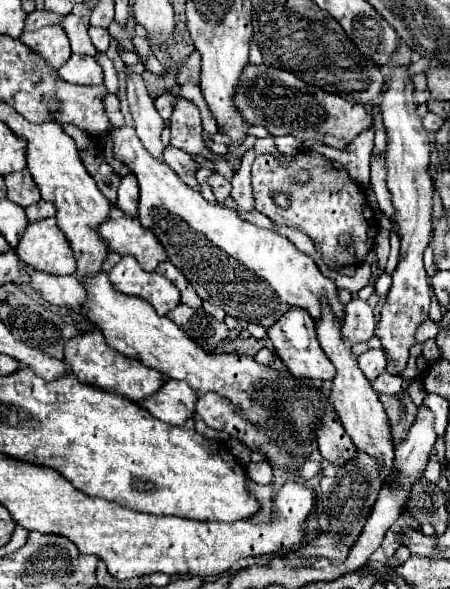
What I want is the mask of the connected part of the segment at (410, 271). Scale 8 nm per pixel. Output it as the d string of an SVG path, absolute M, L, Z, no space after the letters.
M398 46L394 56L390 58L386 70L392 76L388 84L388 92L384 92L382 100L382 116L384 126L388 132L388 146L386 146L386 186L390 188L394 210L398 216L398 236L400 236L400 262L392 274L392 286L386 296L386 302L380 312L380 322L376 326L376 336L382 342L382 350L386 352L388 362L394 364L394 374L400 376L408 364L410 348L416 344L416 328L428 320L428 308L430 308L430 282L422 264L424 250L430 242L432 234L432 194L434 186L428 176L428 164L430 164L430 142L428 134L422 128L422 118L416 116L416 106L412 102L414 96L414 84L408 74L410 64L410 48Z

